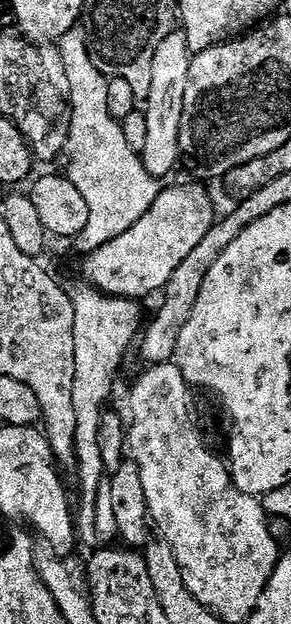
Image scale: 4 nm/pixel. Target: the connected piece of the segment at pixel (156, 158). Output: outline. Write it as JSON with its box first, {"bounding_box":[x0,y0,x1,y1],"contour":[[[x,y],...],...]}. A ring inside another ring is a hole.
{"bounding_box":[139,30,193,178],"contour":[[[181,30],[169,32],[167,38],[163,38],[163,42],[159,42],[159,50],[155,50],[155,66],[151,66],[151,94],[143,108],[147,118],[147,146],[143,147],[139,155],[149,173],[158,178],[166,178],[165,176],[171,175],[173,167],[178,167],[181,159],[179,126],[183,118],[183,94],[187,90],[187,74],[191,70],[192,61],[193,56],[187,46],[187,38],[184,31]]]}

